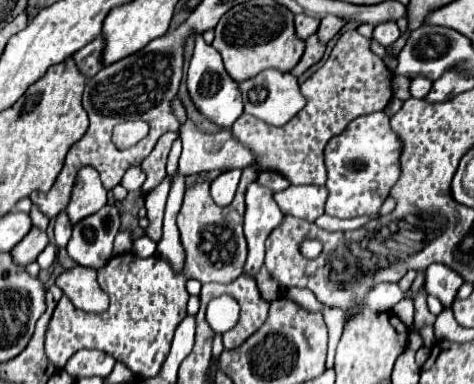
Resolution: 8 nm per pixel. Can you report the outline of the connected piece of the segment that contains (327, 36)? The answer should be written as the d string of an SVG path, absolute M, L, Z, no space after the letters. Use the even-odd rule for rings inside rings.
M327 16L325 20L321 20L321 26L319 26L319 30L317 30L317 38L321 40L321 44L327 44L341 28L343 28L343 20L341 18L335 18L335 16Z

